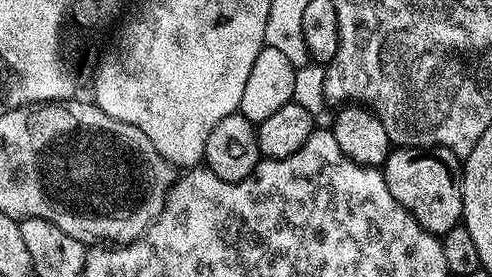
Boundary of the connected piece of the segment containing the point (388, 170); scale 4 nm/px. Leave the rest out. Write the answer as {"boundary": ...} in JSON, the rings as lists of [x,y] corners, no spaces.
{"boundary":[[[395,147],[386,159],[384,175],[392,198],[396,198],[424,230],[441,238],[462,220],[462,165],[463,161],[451,148]]]}

